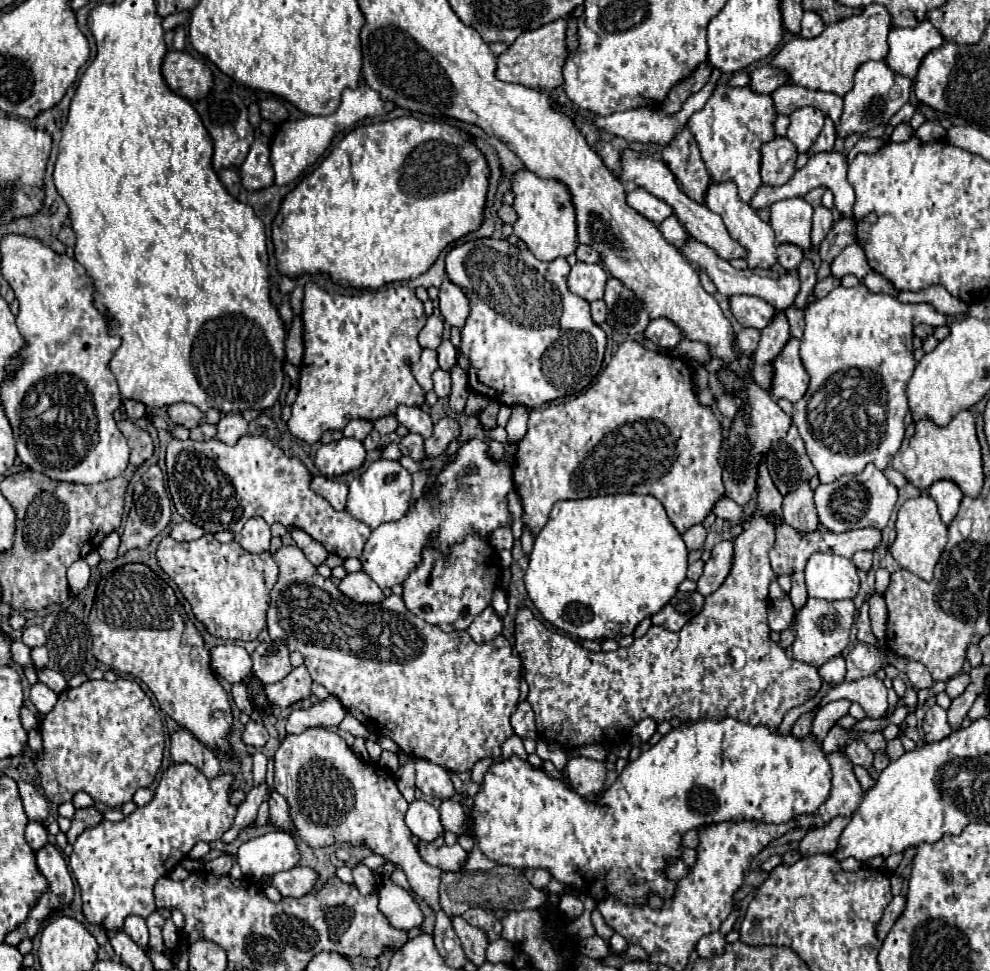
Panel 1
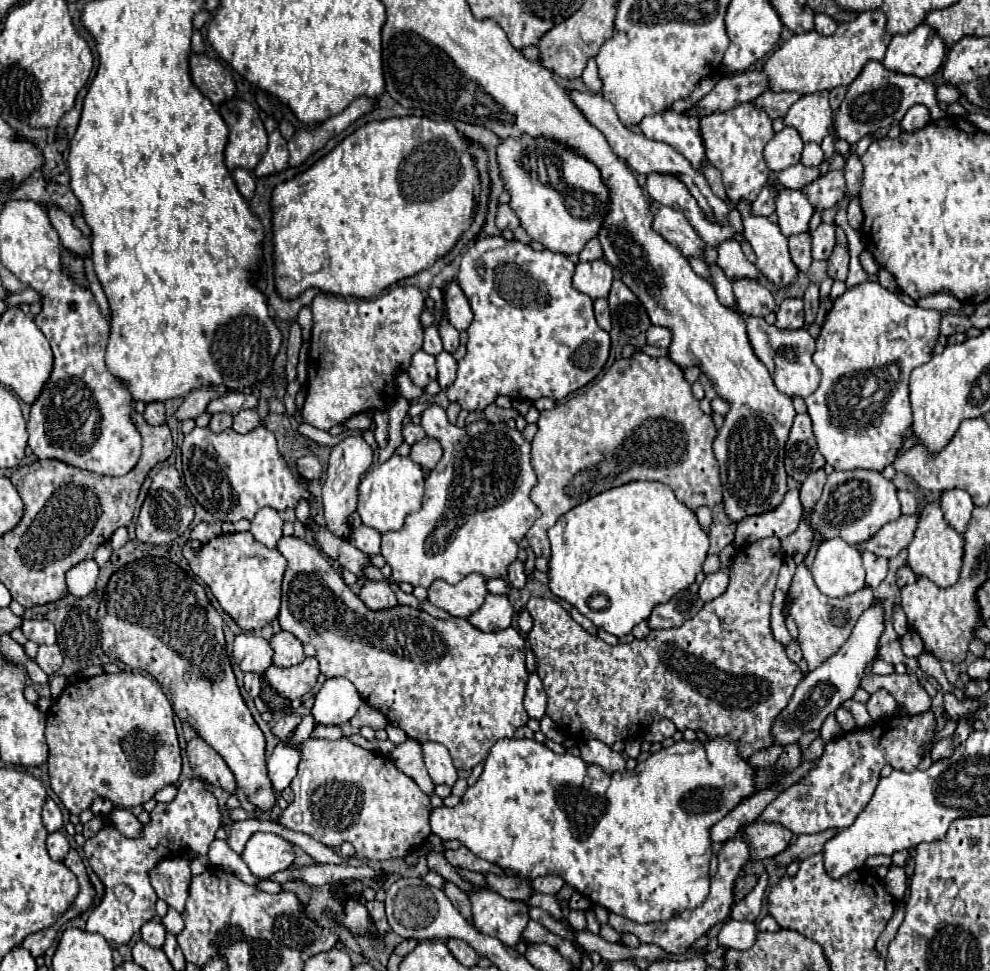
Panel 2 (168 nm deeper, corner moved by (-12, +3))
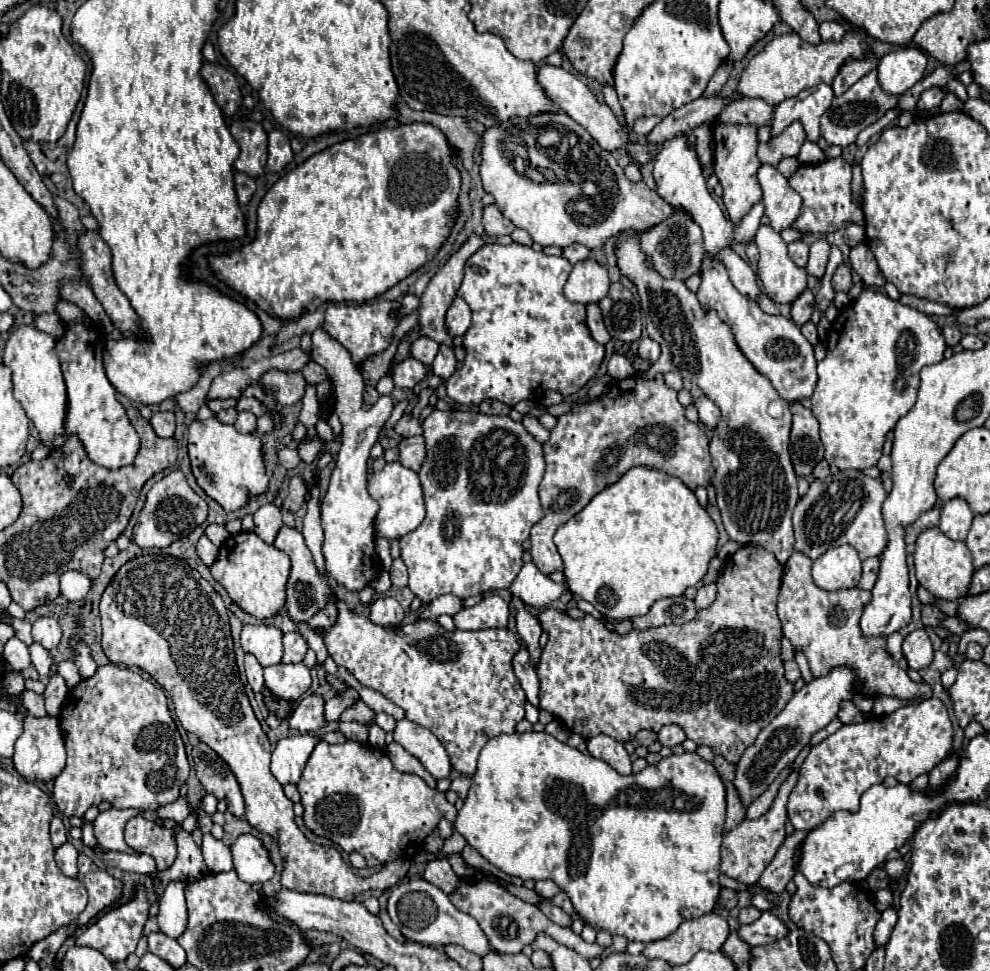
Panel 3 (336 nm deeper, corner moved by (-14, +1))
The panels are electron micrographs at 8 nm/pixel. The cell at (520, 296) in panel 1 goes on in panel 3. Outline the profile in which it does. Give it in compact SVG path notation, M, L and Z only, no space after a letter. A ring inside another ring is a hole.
M486 242L468 258L458 296L470 306L472 324L464 334L466 360L462 368L446 380L446 392L454 402L480 406L482 400L494 398L514 406L520 400L538 400L548 390L556 390L568 398L598 372L604 360L604 346L594 342L590 330L586 330L586 306L570 302L564 296L570 270L572 264L566 258L534 252L530 246L520 246L516 242L508 246Z

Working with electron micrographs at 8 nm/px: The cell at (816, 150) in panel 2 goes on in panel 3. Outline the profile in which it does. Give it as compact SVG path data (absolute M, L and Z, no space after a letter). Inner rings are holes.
M806 140L806 142L802 144L800 154L798 154L796 158L798 158L800 164L818 164L818 162L822 162L822 160L826 158L826 154L824 154L824 150L820 150L818 144Z

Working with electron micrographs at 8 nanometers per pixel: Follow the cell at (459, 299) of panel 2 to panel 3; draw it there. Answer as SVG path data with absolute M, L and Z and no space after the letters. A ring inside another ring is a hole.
M454 298L452 300L452 306L448 308L448 314L446 314L446 326L448 326L448 332L452 336L462 336L466 334L466 330L470 328L470 322L472 322L472 312L470 308L466 306L466 302L462 298Z

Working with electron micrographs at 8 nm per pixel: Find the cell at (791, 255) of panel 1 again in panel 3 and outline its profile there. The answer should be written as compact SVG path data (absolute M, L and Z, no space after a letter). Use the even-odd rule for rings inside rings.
M796 240L796 242L792 242L792 244L788 244L788 252L790 252L790 258L798 264L798 266L806 266L806 262L808 262L808 252L810 252L810 246L806 244L806 242L802 242L802 240Z

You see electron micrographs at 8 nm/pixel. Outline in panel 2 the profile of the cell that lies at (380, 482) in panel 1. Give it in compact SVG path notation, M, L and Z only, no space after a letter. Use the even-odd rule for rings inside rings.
M394 454L384 464L366 472L366 476L360 482L358 514L362 518L362 524L378 530L380 534L396 532L402 528L404 518L408 514L420 510L422 494L424 494L424 472L422 472L422 468L418 464L414 464L412 460L408 460L408 456L396 456Z

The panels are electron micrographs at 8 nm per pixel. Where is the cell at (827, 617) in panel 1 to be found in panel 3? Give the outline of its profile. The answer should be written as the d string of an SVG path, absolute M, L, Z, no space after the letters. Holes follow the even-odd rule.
M794 552L786 562L786 574L778 594L778 616L784 636L792 642L794 648L800 648L806 654L812 674L818 678L828 674L834 666L848 664L858 674L854 684L856 694L886 694L906 702L932 698L932 686L926 682L912 682L908 674L898 666L898 662L886 652L886 638L862 638L858 622L864 606L870 602L870 592L860 588L826 592L814 584L810 566L812 560L800 552ZM784 614L790 614L786 622Z

